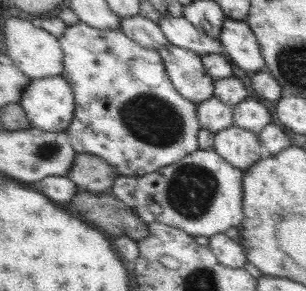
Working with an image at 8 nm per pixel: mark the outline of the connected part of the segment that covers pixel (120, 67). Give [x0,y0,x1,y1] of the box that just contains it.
[60,22,200,178]

